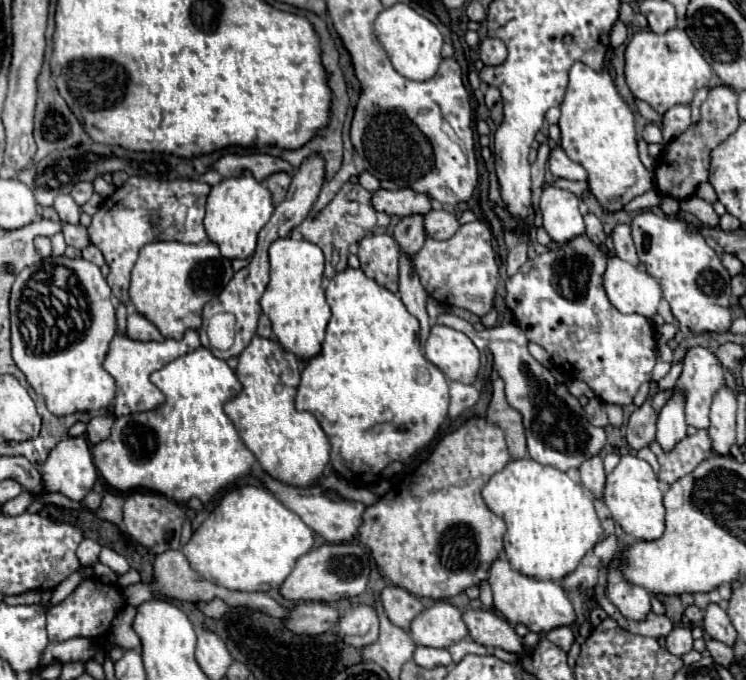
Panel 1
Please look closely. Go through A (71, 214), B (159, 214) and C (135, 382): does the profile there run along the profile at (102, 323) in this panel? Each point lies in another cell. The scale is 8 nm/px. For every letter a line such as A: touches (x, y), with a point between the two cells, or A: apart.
A: apart
B: touches (110, 290)
C: touches (108, 372)

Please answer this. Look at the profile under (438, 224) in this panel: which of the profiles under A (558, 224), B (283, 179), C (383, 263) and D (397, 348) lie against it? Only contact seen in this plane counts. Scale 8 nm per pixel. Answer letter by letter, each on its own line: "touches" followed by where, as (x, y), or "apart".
A: apart
B: apart
C: apart
D: apart

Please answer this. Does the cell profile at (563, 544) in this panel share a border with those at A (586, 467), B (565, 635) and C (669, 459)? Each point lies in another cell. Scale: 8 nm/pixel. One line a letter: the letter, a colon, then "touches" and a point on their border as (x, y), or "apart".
A: touches (589, 491)
B: apart
C: apart

